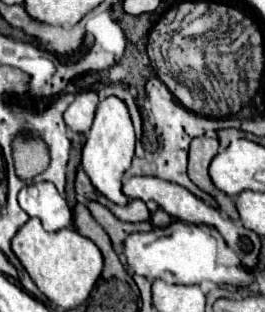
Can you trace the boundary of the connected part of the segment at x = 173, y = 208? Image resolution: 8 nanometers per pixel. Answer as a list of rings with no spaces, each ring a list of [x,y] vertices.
[[[133,176],[131,180],[127,180],[125,184],[123,184],[123,194],[127,196],[127,198],[131,198],[131,200],[143,200],[143,202],[149,202],[149,200],[153,200],[153,202],[157,202],[157,206],[159,208],[163,208],[167,214],[171,214],[173,218],[177,218],[177,220],[183,220],[183,222],[193,222],[193,224],[211,224],[211,226],[215,226],[219,232],[221,232],[221,236],[225,238],[225,242],[239,254],[241,252],[241,246],[239,246],[239,234],[237,234],[237,230],[233,232],[231,230],[231,220],[227,220],[227,218],[223,218],[223,222],[221,222],[221,211],[207,205],[205,202],[201,202],[199,198],[193,196],[189,190],[185,190],[183,186],[179,186],[179,184],[173,184],[173,182],[165,182],[165,180],[161,180],[161,178],[155,178],[155,176]]]

